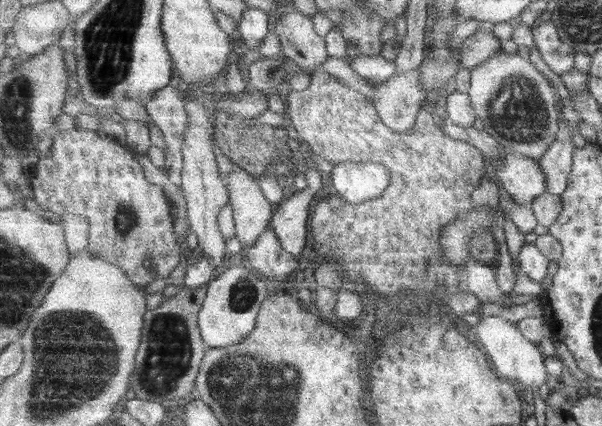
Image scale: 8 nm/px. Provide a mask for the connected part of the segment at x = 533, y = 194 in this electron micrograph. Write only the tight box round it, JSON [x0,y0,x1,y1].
[494,149,548,206]

